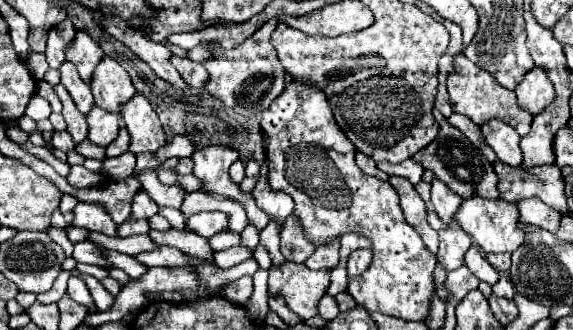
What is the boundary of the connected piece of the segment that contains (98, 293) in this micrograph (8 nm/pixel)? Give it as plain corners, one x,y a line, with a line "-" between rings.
80,274
80,278
88,284
92,300
99,311
106,311
114,304
114,296
106,288
102,288
100,280
96,280
94,276
88,276
88,274

